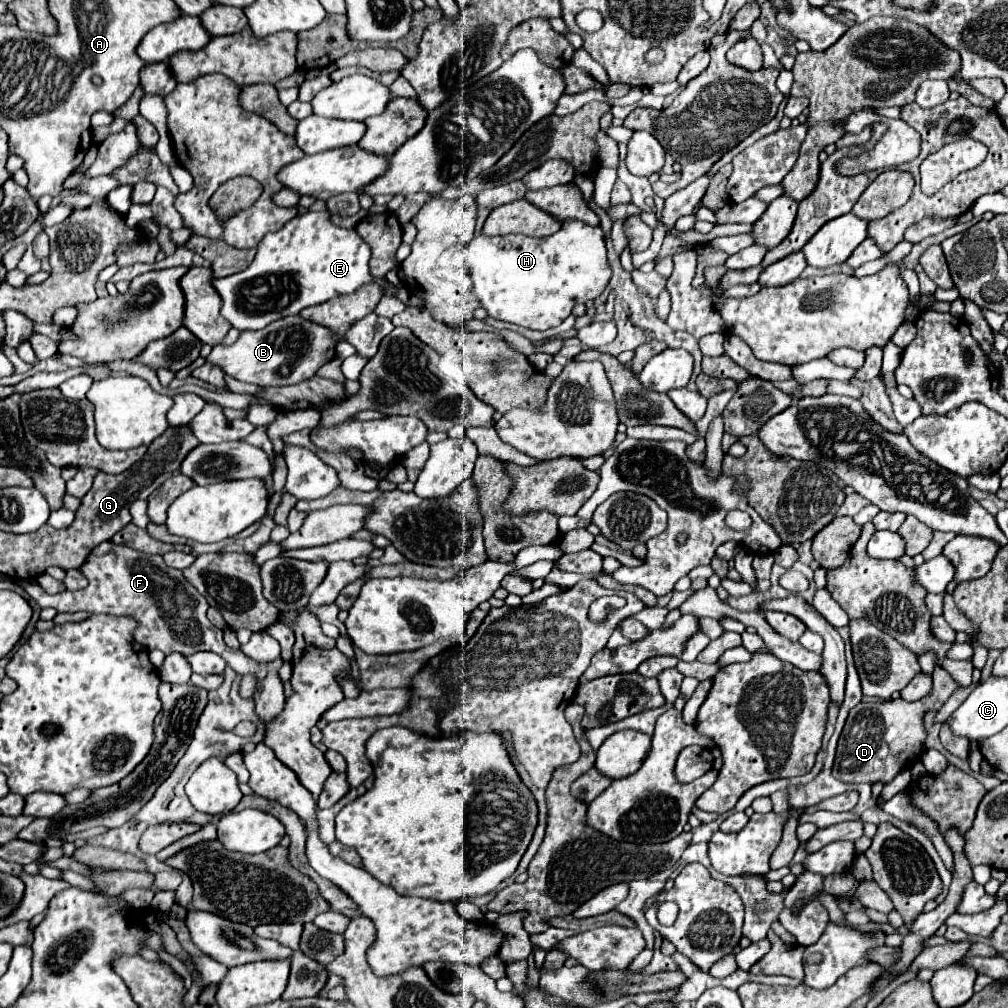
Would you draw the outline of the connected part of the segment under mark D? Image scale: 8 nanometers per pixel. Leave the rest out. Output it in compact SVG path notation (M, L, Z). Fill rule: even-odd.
M943 670L933 672L933 690L927 698L917 702L905 702L901 698L887 702L859 702L847 716L845 728L837 744L837 756L833 764L833 776L841 782L891 782L901 768L911 766L925 750L923 714L937 710L959 686Z

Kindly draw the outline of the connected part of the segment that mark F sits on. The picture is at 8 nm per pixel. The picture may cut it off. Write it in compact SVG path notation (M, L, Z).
M103 542L101 546L97 546L93 550L93 554L85 560L85 566L79 566L79 572L87 578L87 588L77 590L77 592L61 592L61 594L47 594L43 592L43 588L39 584L34 584L31 580L24 580L23 590L41 606L53 606L57 612L89 612L89 614L109 614L109 616L131 616L137 622L137 630L133 632L133 638L145 646L145 648L157 648L163 654L171 654L171 652L179 652L183 656L191 656L193 652L199 650L209 650L219 654L221 658L225 658L225 662L237 672L237 674L255 674L259 680L259 688L255 694L255 708L257 714L265 720L271 722L285 706L285 694L283 694L283 682L279 682L277 678L277 670L281 668L281 658L271 662L271 664L257 664L253 660L249 660L241 650L233 650L229 646L225 646L223 642L223 632L219 628L215 628L209 620L207 620L207 600L205 596L201 596L197 592L197 588L187 582L187 578L183 578L181 570L169 568L163 562L163 556L153 556L153 554L145 554L139 550L133 550L129 546L117 546L113 542Z

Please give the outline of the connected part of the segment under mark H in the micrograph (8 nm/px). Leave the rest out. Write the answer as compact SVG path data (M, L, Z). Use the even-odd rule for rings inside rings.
M565 220L559 232L545 238L531 238L523 234L475 236L463 248L463 260L471 272L473 292L491 318L541 332L559 326L571 314L575 304L585 304L587 300L601 296L613 274L607 262L607 248L601 226L587 226L585 222L577 220Z

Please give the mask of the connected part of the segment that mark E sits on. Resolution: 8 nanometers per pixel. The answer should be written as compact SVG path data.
M327 210L323 212L305 212L289 220L281 230L267 234L259 248L257 256L251 262L249 268L243 272L237 272L227 278L213 280L213 286L223 298L223 308L221 314L231 322L233 328L237 330L261 330L273 320L299 314L307 306L315 306L321 302L327 302L339 294L351 294L359 286L373 282L375 278L369 274L369 258L371 258L371 248L359 238L359 234L349 228L339 228L331 222L331 214Z

